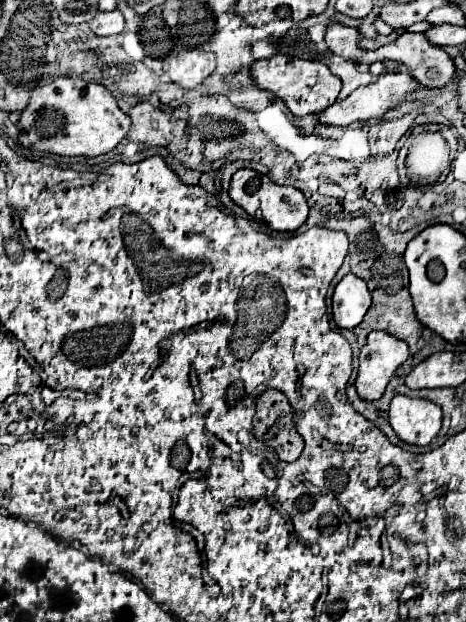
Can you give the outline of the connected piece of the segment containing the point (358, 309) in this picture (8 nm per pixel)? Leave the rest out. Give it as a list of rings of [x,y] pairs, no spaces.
[[[345,275],[331,297],[331,309],[333,309],[333,321],[341,329],[353,329],[357,327],[367,309],[371,305],[371,293],[363,279],[355,275]]]

